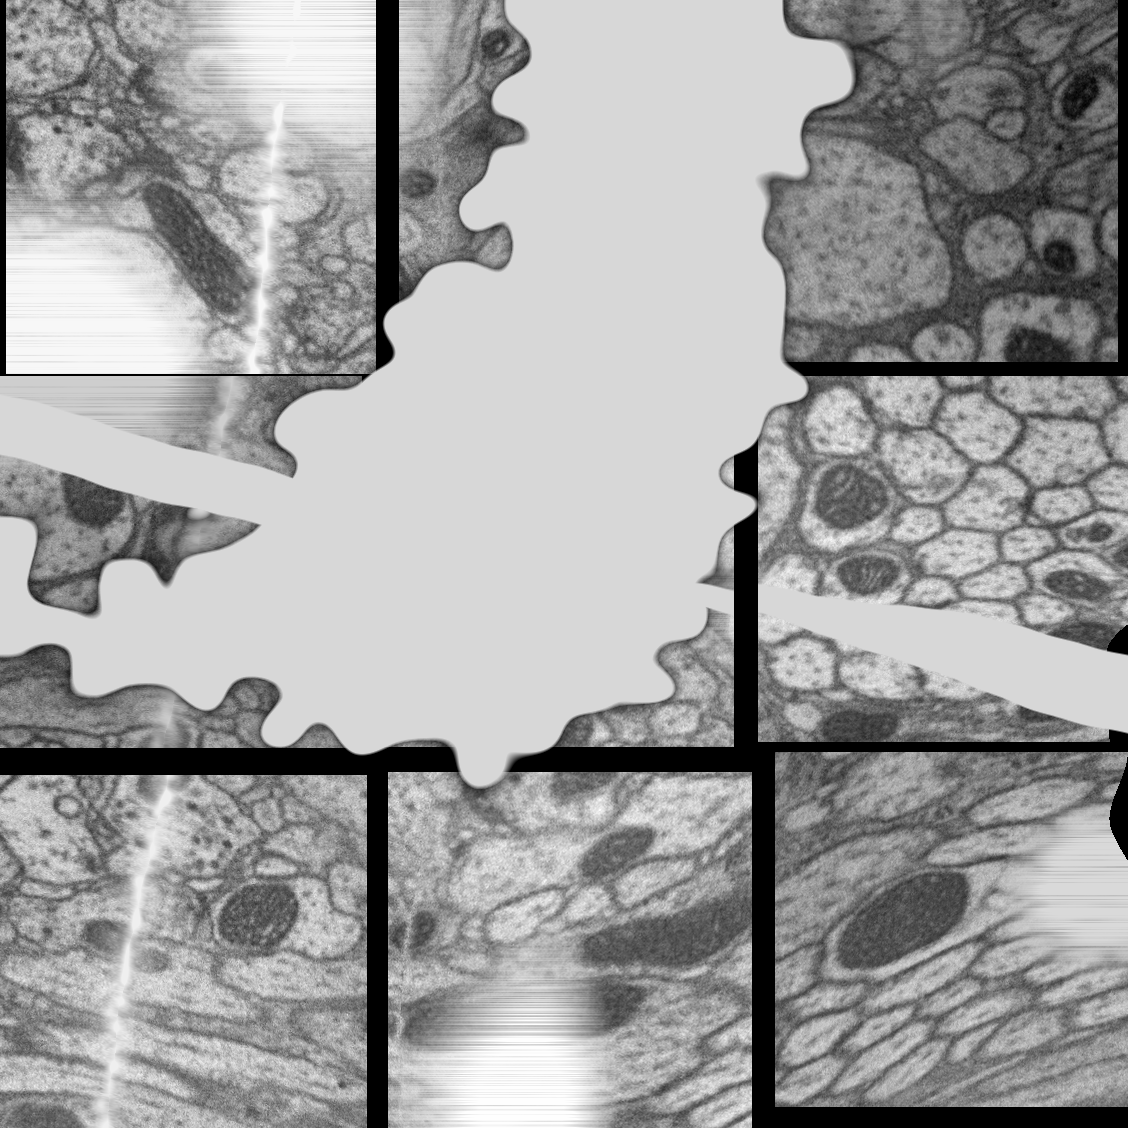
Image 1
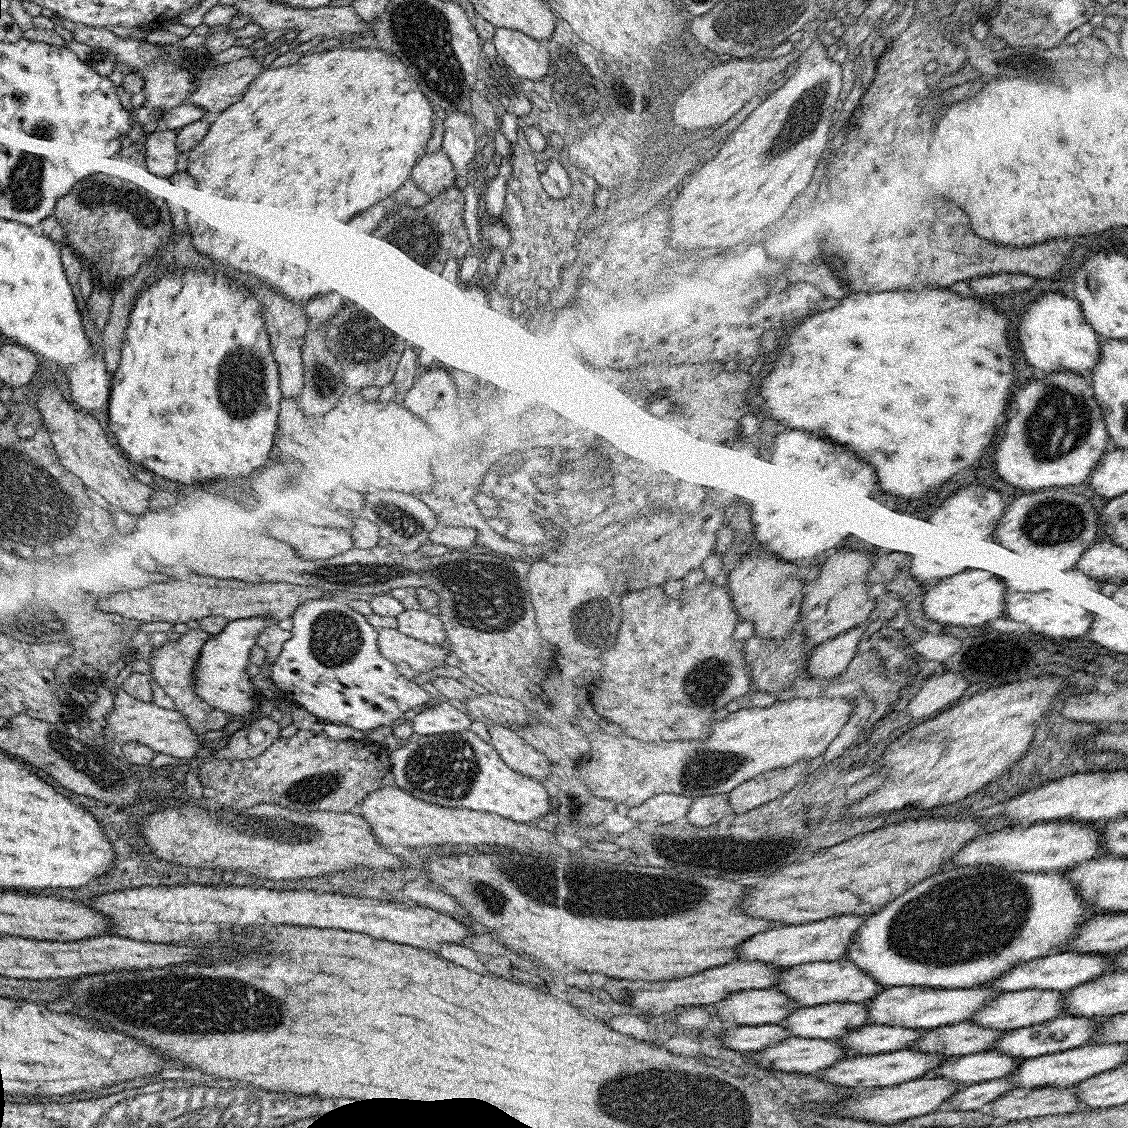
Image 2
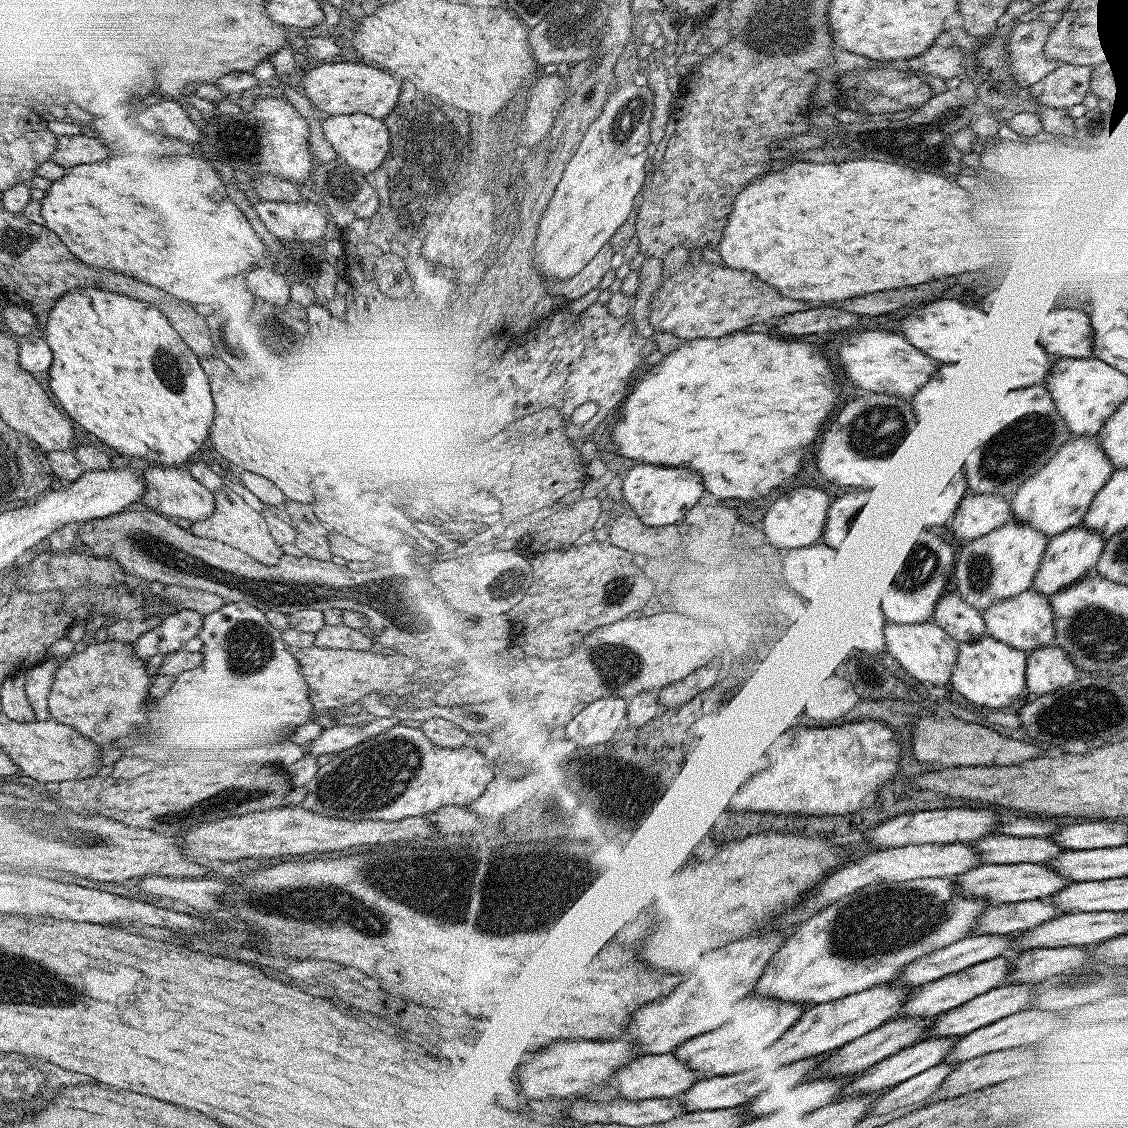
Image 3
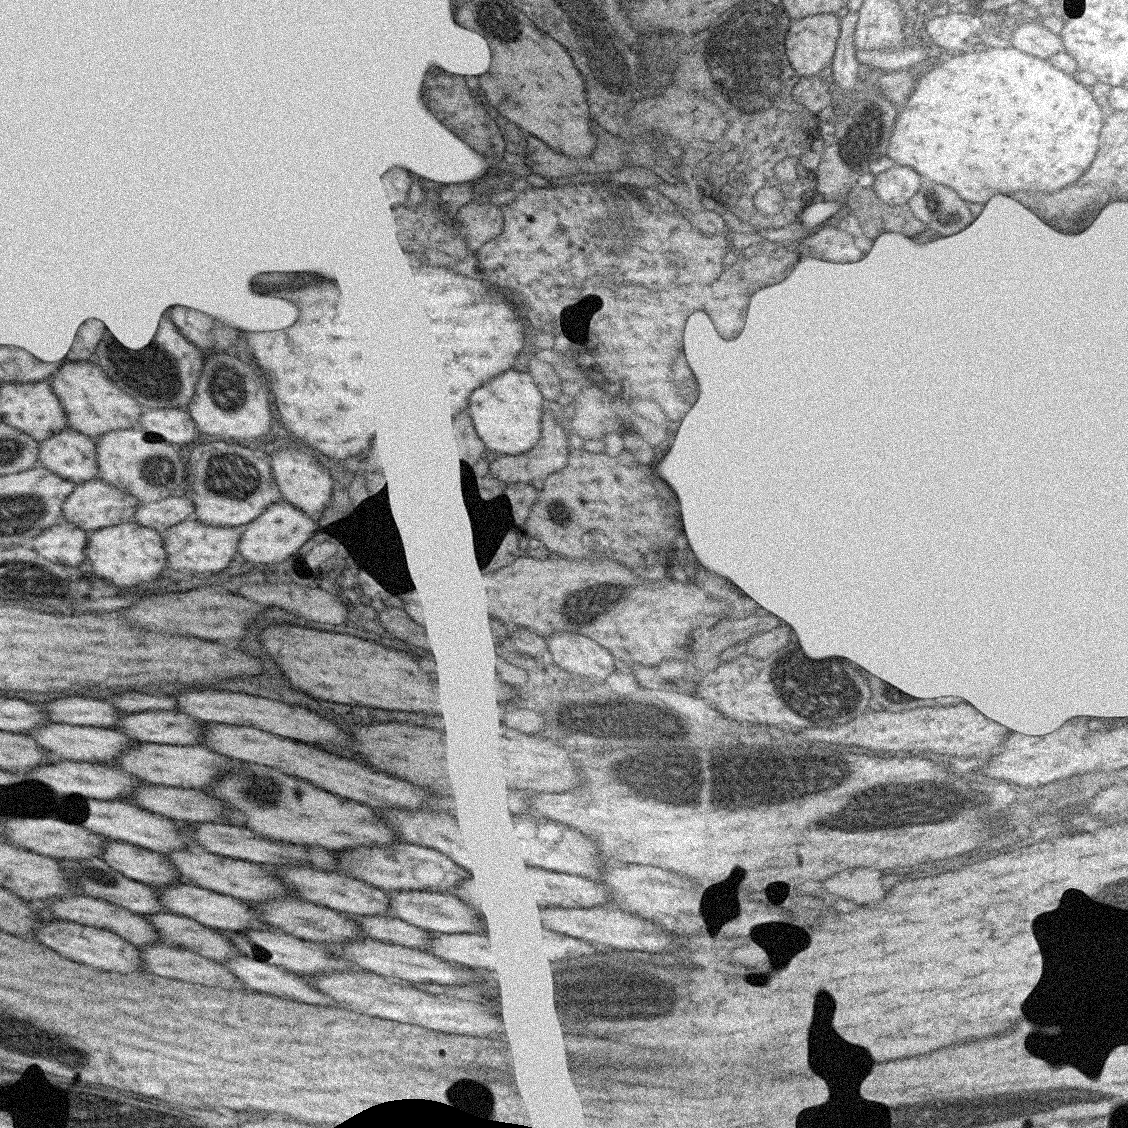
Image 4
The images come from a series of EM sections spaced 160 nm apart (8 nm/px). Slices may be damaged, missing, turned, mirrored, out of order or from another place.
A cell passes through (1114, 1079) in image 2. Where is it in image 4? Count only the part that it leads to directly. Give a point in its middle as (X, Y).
(96, 947)

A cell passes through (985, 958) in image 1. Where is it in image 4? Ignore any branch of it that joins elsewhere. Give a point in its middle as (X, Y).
(232, 877)

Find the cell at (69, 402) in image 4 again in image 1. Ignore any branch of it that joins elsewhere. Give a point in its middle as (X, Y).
(993, 505)

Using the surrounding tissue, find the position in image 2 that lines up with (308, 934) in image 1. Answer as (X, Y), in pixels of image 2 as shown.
(487, 801)

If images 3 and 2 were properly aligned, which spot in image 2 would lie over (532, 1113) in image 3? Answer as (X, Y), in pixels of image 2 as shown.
(603, 1040)

